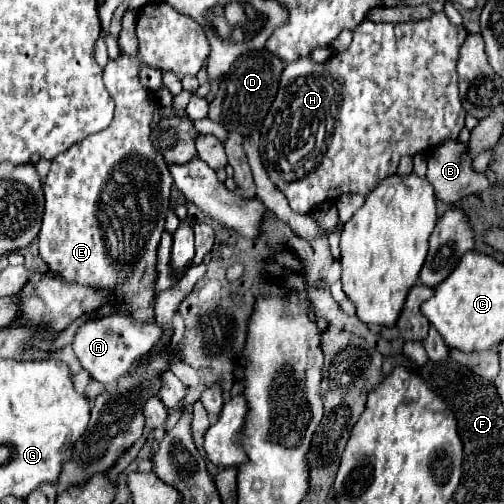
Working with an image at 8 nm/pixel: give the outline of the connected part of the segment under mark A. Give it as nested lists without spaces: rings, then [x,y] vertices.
[[[111,314],[101,320],[87,320],[73,338],[73,352],[79,358],[81,366],[97,382],[113,384],[131,368],[133,362],[137,362],[143,354],[147,354],[157,344],[159,338],[161,338],[161,328],[157,324],[143,326],[139,322],[131,322],[127,318]]]

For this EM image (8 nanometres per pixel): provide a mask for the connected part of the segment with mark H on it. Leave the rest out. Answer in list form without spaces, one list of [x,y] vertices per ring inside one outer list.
[[[445,12],[433,14],[427,20],[405,22],[405,24],[361,22],[355,28],[355,38],[353,38],[351,46],[345,52],[333,54],[327,62],[321,64],[321,72],[323,72],[321,78],[313,78],[313,62],[311,60],[305,60],[305,64],[301,64],[301,68],[299,68],[299,60],[285,64],[285,68],[281,72],[277,96],[275,96],[273,106],[269,108],[269,114],[267,114],[267,118],[261,126],[261,146],[259,146],[259,150],[261,150],[261,160],[263,160],[263,166],[269,174],[269,178],[285,194],[291,210],[299,212],[299,214],[309,214],[315,208],[315,204],[321,204],[325,200],[335,200],[343,194],[365,196],[377,184],[377,178],[387,178],[389,174],[397,172],[397,164],[399,164],[399,158],[403,154],[413,156],[415,152],[429,152],[429,150],[433,150],[433,146],[437,146],[437,142],[457,140],[461,128],[465,126],[465,110],[459,102],[459,86],[457,86],[457,82],[459,82],[457,58],[459,58],[459,48],[463,46],[465,38],[467,38],[465,26],[453,26],[445,18]]]

